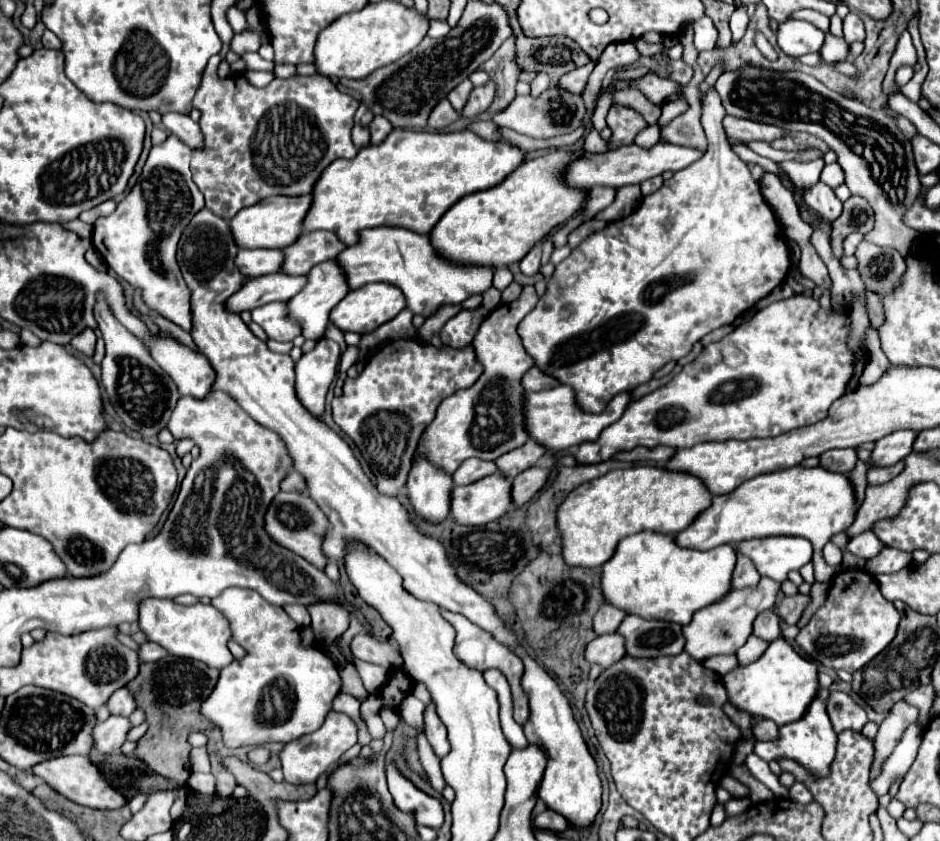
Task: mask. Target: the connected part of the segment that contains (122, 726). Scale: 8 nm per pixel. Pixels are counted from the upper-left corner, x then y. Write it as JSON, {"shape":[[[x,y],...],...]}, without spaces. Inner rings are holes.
{"shape":[[[110,716],[108,720],[100,722],[94,732],[94,750],[100,754],[116,754],[126,738],[126,732],[130,730],[130,722],[120,716]]]}

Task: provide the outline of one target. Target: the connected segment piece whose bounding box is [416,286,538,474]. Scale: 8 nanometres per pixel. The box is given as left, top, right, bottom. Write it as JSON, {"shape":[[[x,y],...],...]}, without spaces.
{"shape":[[[524,286],[520,298],[510,304],[498,306],[480,324],[474,338],[474,348],[478,362],[482,362],[484,366],[484,374],[476,382],[476,386],[460,390],[460,394],[452,394],[440,402],[436,418],[420,436],[416,458],[422,456],[438,470],[454,474],[466,458],[496,460],[498,456],[522,446],[528,440],[528,434],[524,434],[524,426],[520,426],[518,414],[520,398],[524,394],[520,378],[524,370],[534,366],[534,362],[532,358],[528,358],[524,348],[520,348],[516,326],[532,310],[532,306],[536,306],[536,302],[538,294],[534,286]]]}

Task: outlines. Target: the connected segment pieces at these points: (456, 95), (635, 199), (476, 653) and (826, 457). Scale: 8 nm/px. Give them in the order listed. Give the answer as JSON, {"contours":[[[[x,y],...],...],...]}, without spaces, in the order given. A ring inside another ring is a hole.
{"contours":[[[[464,80],[460,86],[456,86],[456,90],[452,90],[452,94],[448,94],[448,100],[454,106],[454,110],[462,112],[464,104],[468,102],[468,96],[470,96],[472,88],[474,88],[474,84],[470,80]]],[[[630,184],[630,186],[622,186],[616,190],[616,198],[614,202],[600,210],[596,214],[596,220],[604,220],[604,222],[614,222],[614,220],[620,220],[624,216],[628,216],[640,202],[642,194],[640,194],[640,186],[636,184]]],[[[442,610],[442,614],[456,628],[456,638],[458,638],[458,642],[456,642],[458,644],[458,654],[456,656],[466,666],[472,666],[472,668],[476,668],[480,672],[484,672],[486,668],[498,668],[508,678],[508,682],[512,686],[512,694],[514,694],[514,720],[520,726],[524,726],[524,722],[530,718],[530,706],[528,706],[528,696],[526,696],[526,692],[520,686],[520,680],[522,680],[522,674],[524,674],[524,664],[518,658],[518,654],[512,648],[500,644],[490,632],[482,630],[480,626],[476,626],[474,622],[470,622],[462,614],[454,614],[454,612],[448,612],[448,610]]],[[[844,448],[844,450],[828,450],[820,456],[820,466],[824,466],[830,472],[840,472],[846,474],[854,468],[856,464],[856,450],[854,448]]]]}

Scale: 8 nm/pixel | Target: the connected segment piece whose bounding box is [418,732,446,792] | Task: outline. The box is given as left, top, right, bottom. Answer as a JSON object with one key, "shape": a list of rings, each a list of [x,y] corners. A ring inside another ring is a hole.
{"shape":[[[424,732],[418,734],[418,758],[420,758],[420,764],[422,764],[422,768],[424,768],[430,784],[434,786],[434,790],[442,792],[442,788],[444,788],[446,782],[444,782],[442,772],[440,772],[440,760],[434,756],[432,748],[428,746],[428,740],[426,740]]]}

